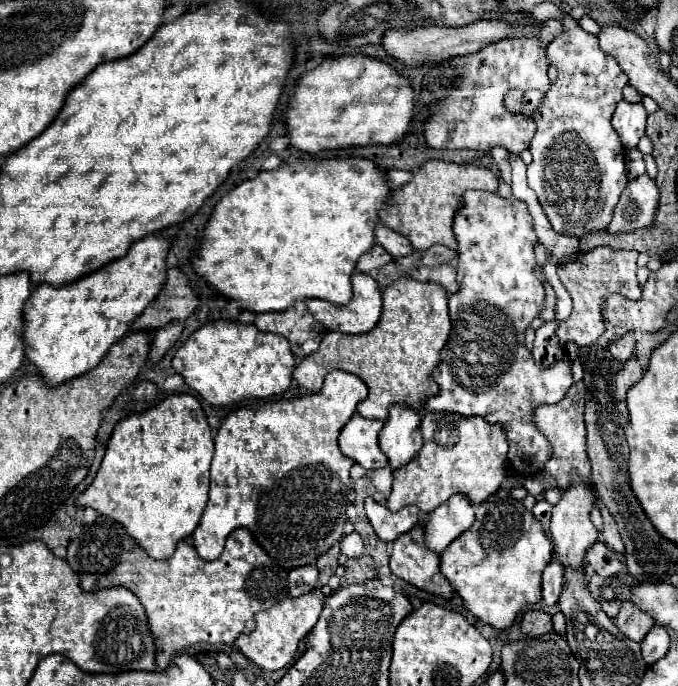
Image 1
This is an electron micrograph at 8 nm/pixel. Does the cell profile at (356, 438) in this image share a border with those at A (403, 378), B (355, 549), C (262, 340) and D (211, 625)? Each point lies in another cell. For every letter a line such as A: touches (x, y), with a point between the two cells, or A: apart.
A: touches (366, 417)
B: apart
C: apart
D: apart

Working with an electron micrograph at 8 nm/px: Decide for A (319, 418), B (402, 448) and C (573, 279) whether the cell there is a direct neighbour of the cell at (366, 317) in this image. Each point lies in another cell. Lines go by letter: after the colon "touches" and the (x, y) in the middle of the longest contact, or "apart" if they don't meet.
A: apart
B: apart
C: apart

